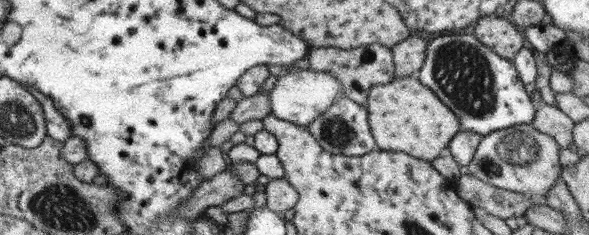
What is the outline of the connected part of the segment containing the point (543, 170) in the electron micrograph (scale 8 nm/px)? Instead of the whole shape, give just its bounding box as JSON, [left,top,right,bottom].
[469,124,560,197]

